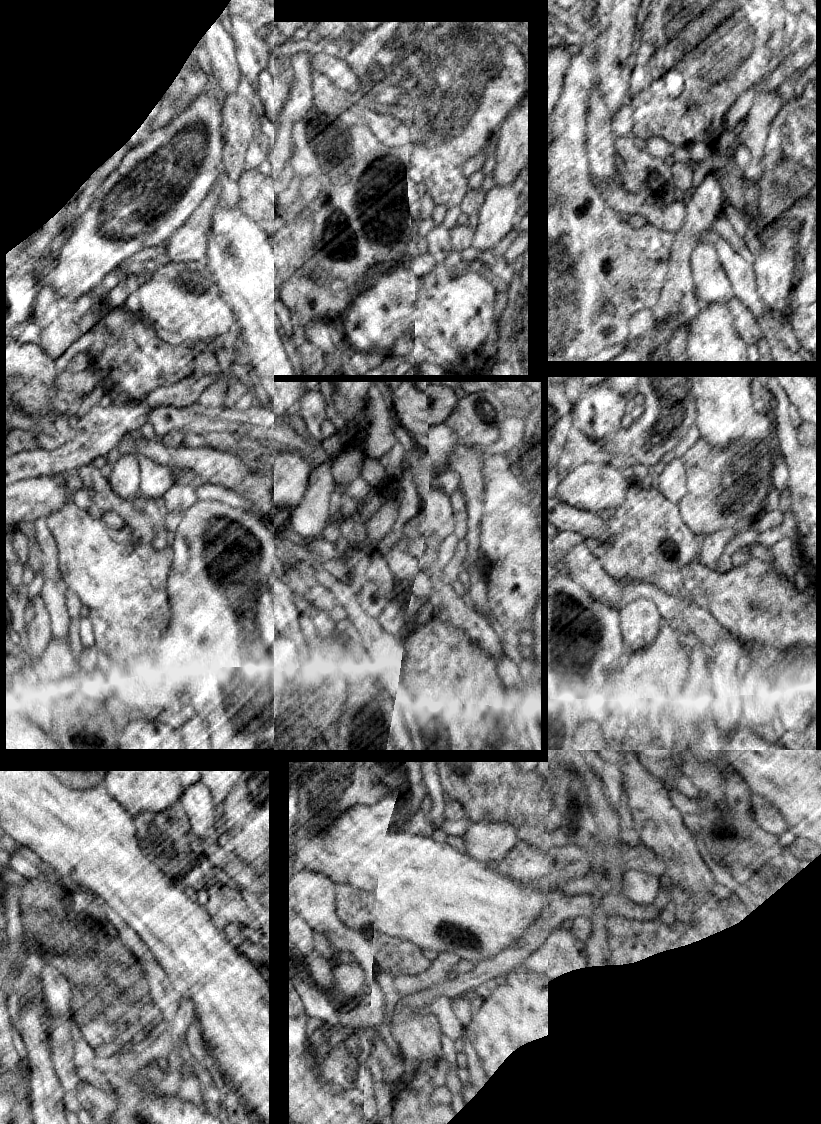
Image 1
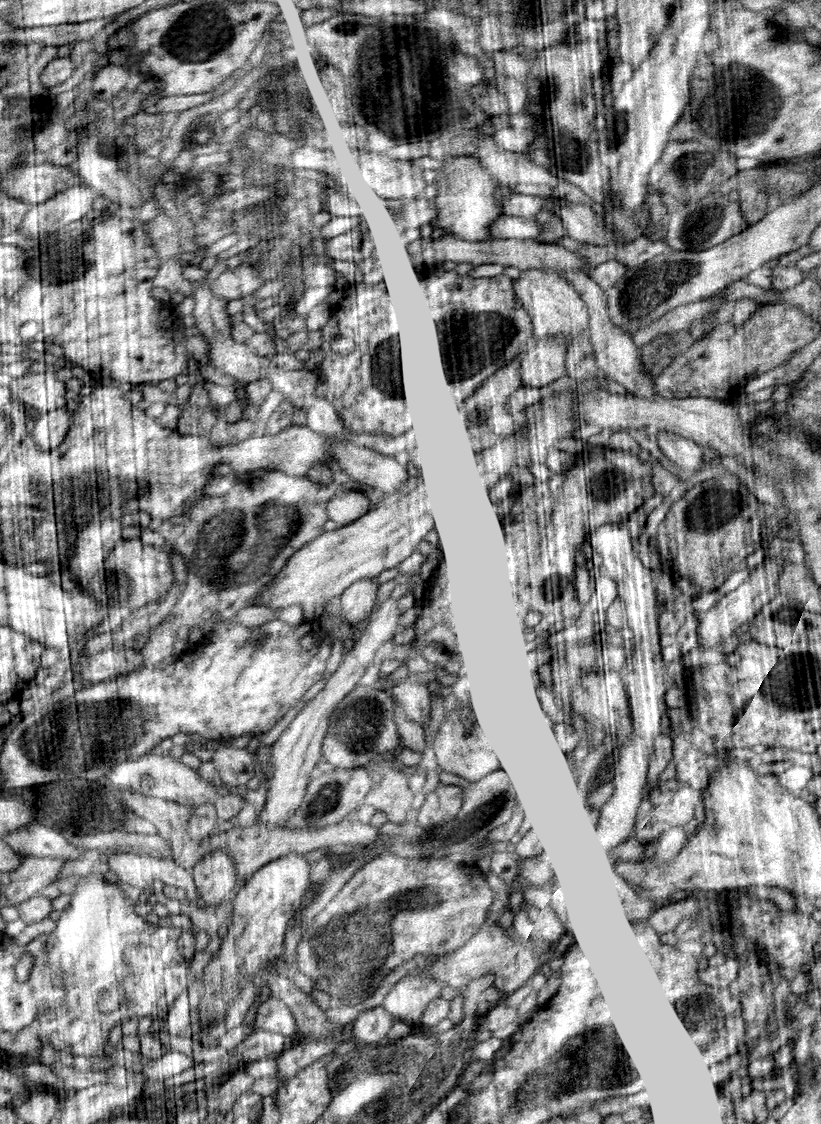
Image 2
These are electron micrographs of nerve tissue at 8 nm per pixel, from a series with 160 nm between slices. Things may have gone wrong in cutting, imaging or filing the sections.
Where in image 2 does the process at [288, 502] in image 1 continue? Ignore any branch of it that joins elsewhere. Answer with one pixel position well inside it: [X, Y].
[346, 508]

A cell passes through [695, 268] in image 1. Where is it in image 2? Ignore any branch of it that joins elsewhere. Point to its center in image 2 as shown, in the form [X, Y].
[407, 1002]

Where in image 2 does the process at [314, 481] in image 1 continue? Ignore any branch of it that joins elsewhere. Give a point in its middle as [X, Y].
[359, 601]

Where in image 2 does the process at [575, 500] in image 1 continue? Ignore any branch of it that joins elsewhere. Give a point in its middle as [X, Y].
[465, 750]

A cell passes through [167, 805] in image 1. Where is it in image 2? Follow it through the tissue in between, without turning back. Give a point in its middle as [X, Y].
[557, 310]

